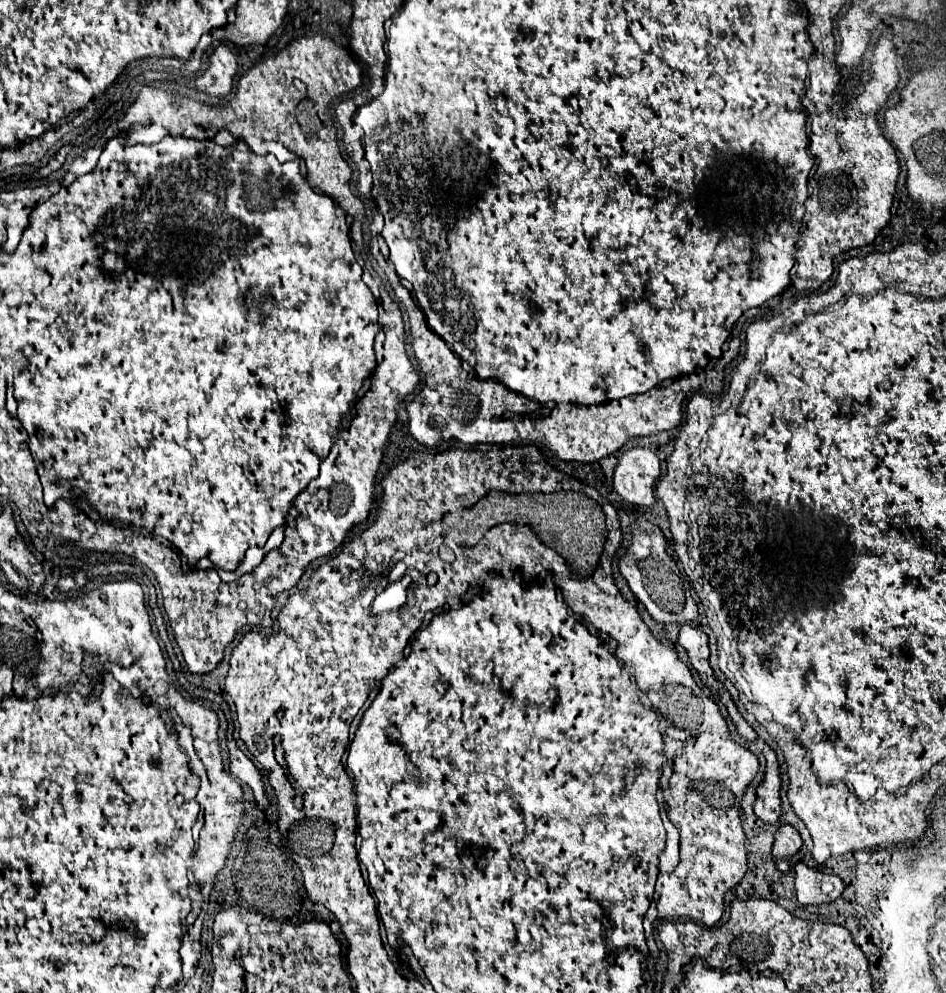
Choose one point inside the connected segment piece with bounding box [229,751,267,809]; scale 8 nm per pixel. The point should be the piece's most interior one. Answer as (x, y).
(242, 767)

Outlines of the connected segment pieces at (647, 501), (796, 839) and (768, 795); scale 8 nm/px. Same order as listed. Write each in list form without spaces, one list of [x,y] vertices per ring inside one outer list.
[[[645,447],[627,449],[615,467],[615,491],[631,505],[651,507],[655,503],[655,485],[661,475],[659,457]]]
[[[783,825],[775,833],[775,843],[773,843],[773,859],[781,873],[789,873],[791,857],[797,855],[799,849],[801,849],[801,837],[797,829],[793,825]]]
[[[765,747],[763,749],[765,757],[767,757],[767,771],[765,771],[765,781],[757,787],[757,801],[755,801],[755,815],[767,823],[767,825],[775,825],[779,823],[781,817],[781,767],[777,763],[775,753]]]

